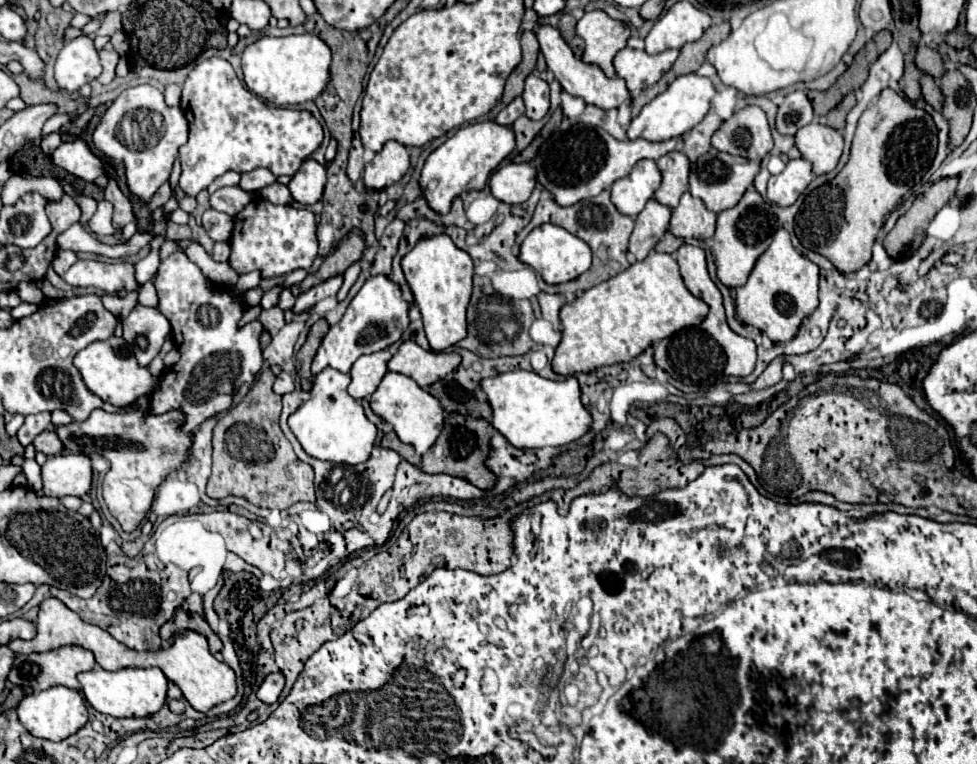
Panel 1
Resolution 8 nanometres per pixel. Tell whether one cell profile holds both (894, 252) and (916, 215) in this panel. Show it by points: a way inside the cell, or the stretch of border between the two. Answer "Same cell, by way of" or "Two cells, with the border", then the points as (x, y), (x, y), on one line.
Same cell, by way of (905, 235)

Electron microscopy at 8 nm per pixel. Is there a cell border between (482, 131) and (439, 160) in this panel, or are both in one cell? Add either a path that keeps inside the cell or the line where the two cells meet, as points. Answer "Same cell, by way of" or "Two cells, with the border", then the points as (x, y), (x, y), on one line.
Same cell, by way of (462, 147)

